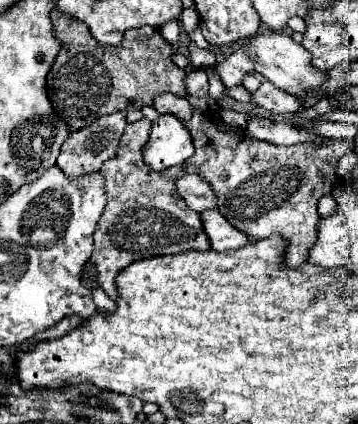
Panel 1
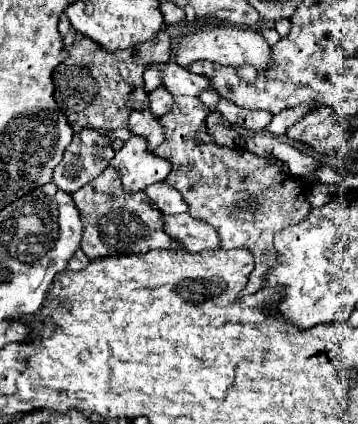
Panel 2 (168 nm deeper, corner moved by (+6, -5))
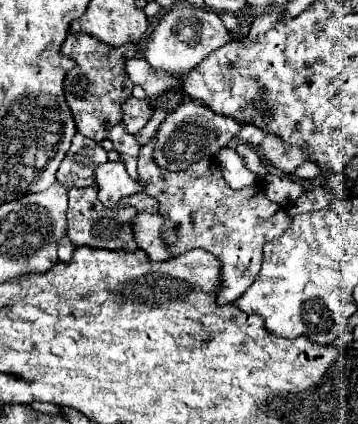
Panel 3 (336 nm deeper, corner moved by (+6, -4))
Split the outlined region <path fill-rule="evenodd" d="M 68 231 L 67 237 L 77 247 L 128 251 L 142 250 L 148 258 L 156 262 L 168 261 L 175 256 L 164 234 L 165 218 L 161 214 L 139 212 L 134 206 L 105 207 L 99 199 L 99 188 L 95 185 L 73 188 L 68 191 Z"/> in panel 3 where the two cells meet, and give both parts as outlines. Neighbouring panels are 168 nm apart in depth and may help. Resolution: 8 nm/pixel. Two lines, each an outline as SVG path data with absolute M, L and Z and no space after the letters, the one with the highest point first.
M95 185L84 188L73 188L68 191L68 231L67 237L77 247L93 247L99 249L138 251L133 233L133 216L139 212L134 206L105 207L99 199L99 188Z
M138 212L133 216L132 223L136 244L139 250L146 252L150 260L164 262L175 257L165 238L165 218L161 214Z

